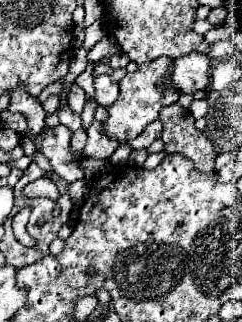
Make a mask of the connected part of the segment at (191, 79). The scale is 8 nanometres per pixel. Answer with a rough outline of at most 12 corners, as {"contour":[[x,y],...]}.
{"contour":[[190,53],[174,59],[170,87],[192,95],[208,87],[210,57]]}

